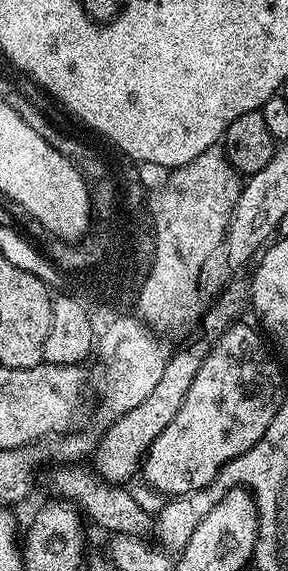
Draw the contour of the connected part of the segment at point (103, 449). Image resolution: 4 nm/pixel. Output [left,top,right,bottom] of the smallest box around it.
[92,339,210,486]

